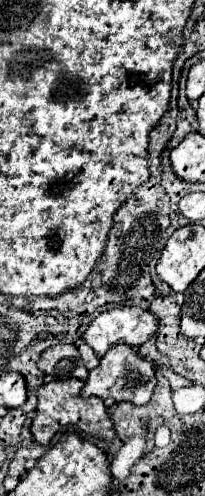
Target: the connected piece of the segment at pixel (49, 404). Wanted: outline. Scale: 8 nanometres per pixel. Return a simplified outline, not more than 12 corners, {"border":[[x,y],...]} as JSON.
{"border":[[77,378],[37,392],[35,440],[51,442],[63,426],[113,440],[113,422],[97,396],[83,398]]}

